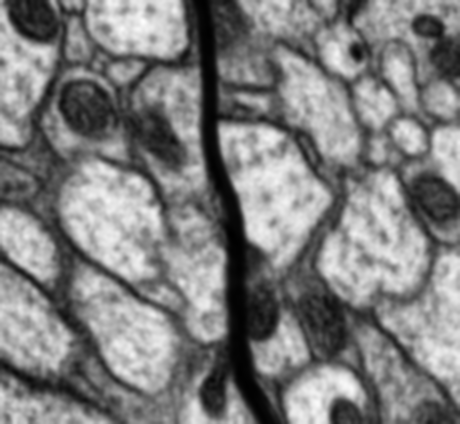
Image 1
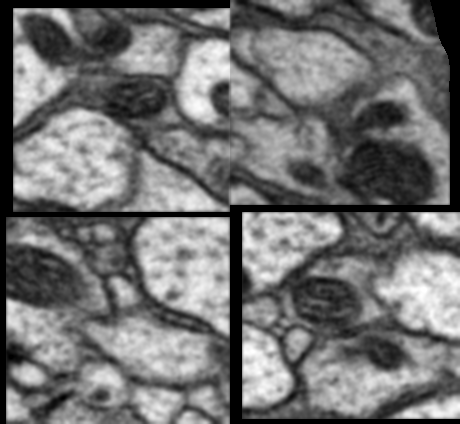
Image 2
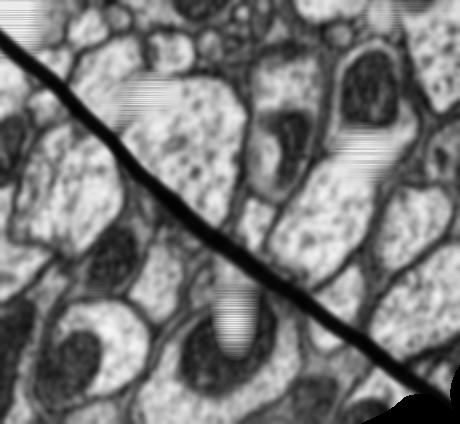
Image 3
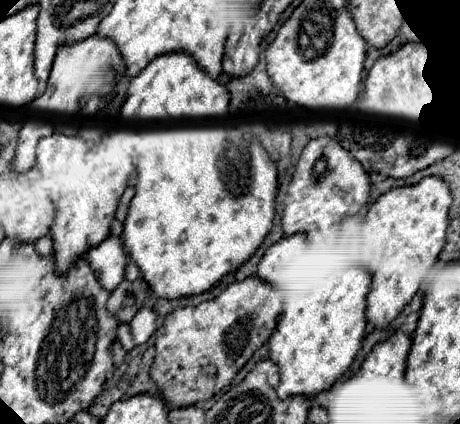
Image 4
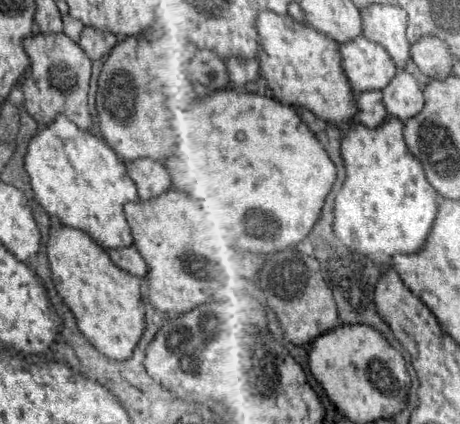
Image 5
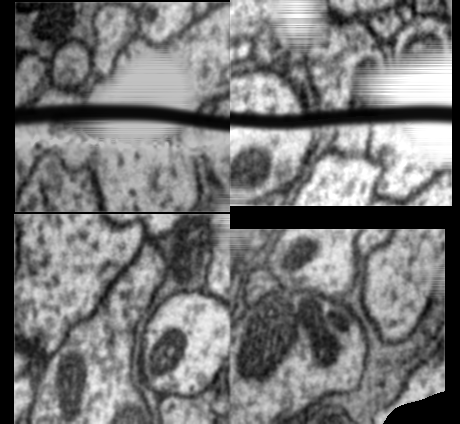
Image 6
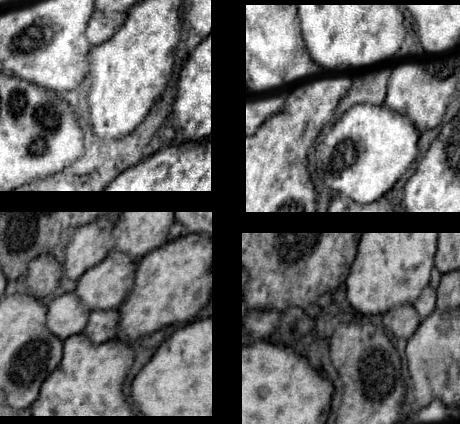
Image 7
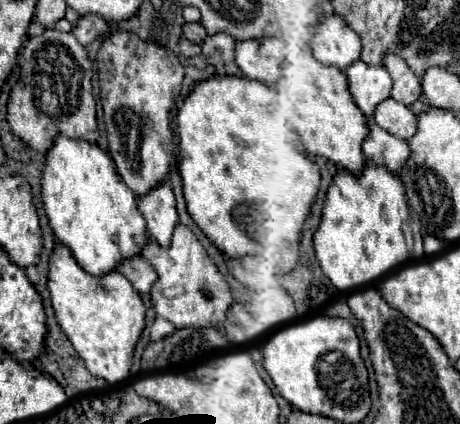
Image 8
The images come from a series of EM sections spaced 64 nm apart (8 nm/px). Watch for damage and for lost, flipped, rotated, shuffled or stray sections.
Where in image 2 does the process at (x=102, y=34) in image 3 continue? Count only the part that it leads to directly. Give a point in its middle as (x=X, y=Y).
(x=102, y=382)

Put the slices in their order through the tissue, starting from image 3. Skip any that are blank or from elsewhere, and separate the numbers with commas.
3, 8, 4, 2, 1, 6, 5, 7

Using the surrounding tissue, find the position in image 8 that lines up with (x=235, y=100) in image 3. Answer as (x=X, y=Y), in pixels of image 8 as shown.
(x=193, y=101)

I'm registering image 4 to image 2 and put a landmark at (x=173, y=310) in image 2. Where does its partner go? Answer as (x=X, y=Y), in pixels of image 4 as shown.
(x=128, y=213)

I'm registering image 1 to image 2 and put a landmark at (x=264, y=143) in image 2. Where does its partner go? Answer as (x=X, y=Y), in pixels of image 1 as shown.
(x=208, y=280)

